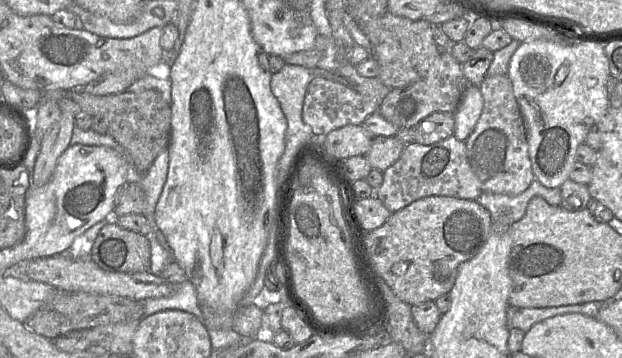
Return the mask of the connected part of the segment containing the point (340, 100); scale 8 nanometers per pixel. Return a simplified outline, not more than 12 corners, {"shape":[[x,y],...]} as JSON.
{"shape":[[314,77],[303,121],[323,138],[361,125],[378,101],[338,82]]}

